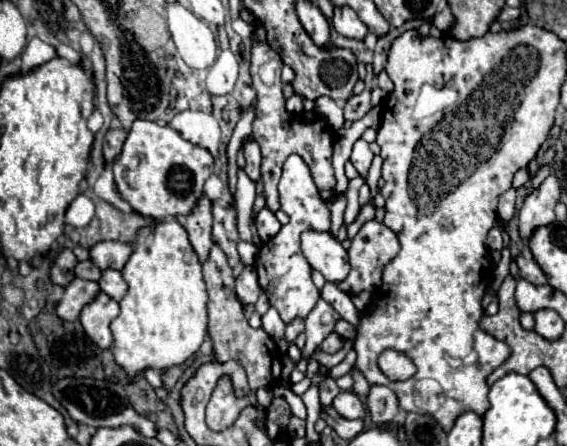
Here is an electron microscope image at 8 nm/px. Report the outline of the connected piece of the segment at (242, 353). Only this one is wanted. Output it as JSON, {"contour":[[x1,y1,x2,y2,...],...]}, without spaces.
{"contour":[[212,245,208,259,204,261,204,281,208,287,208,333,214,343,214,355,216,361,228,361,236,359,244,367,250,383,250,395,244,397,244,405,254,403,256,389,268,387,274,379,280,379,282,361,276,343,272,343,272,337,260,327,252,329,242,313,242,303,236,297,234,291,234,275,232,267,228,265,228,259,224,257,224,251,218,245]]}

